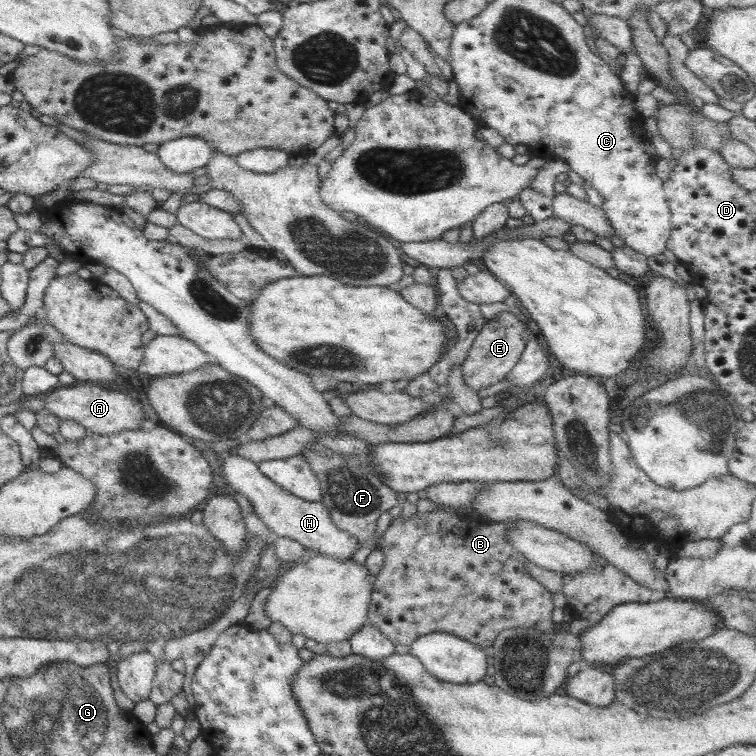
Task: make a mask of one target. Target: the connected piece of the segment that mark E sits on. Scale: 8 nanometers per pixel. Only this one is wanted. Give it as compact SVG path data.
M500 312L492 320L485 322L461 365L465 383L478 391L502 381L520 360L530 333L534 332L533 327L526 326L510 312Z

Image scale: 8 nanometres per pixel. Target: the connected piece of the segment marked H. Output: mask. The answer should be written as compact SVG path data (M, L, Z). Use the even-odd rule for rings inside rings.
M227 454L222 456L222 459L222 472L227 484L234 492L243 494L251 502L260 520L278 538L294 540L312 553L328 555L338 560L352 558L359 549L359 543L362 542L334 524L324 502L312 502L294 496L264 476L252 460L237 454Z

